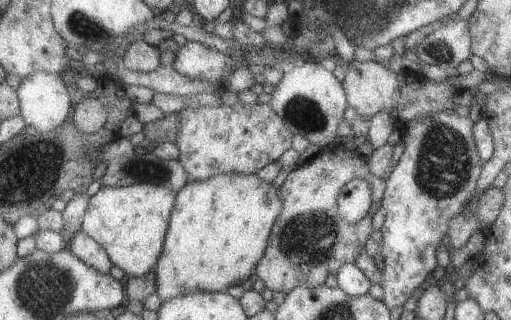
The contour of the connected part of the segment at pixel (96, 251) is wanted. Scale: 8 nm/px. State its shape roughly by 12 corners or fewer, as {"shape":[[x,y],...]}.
{"shape":[[78,231],[67,242],[74,257],[98,273],[112,263],[94,239]]}

